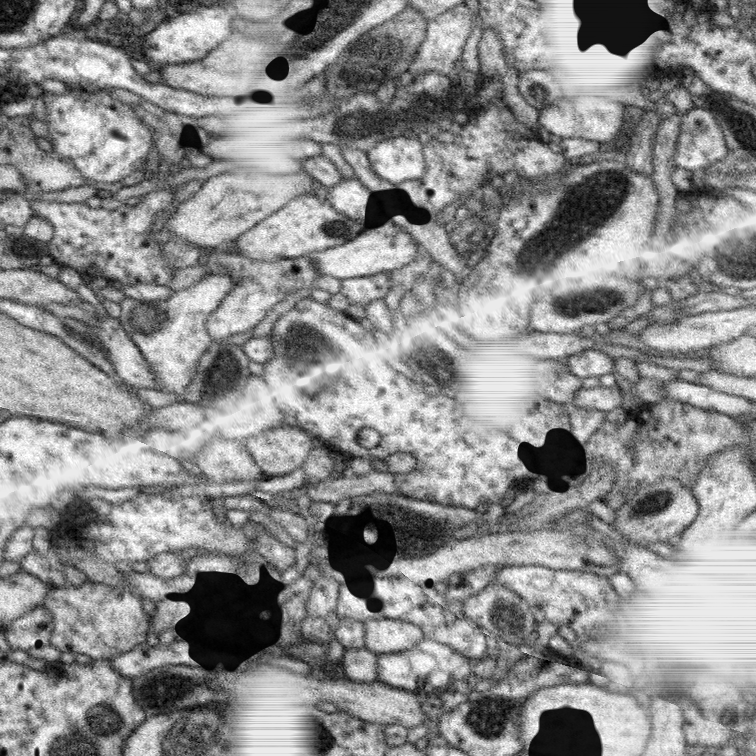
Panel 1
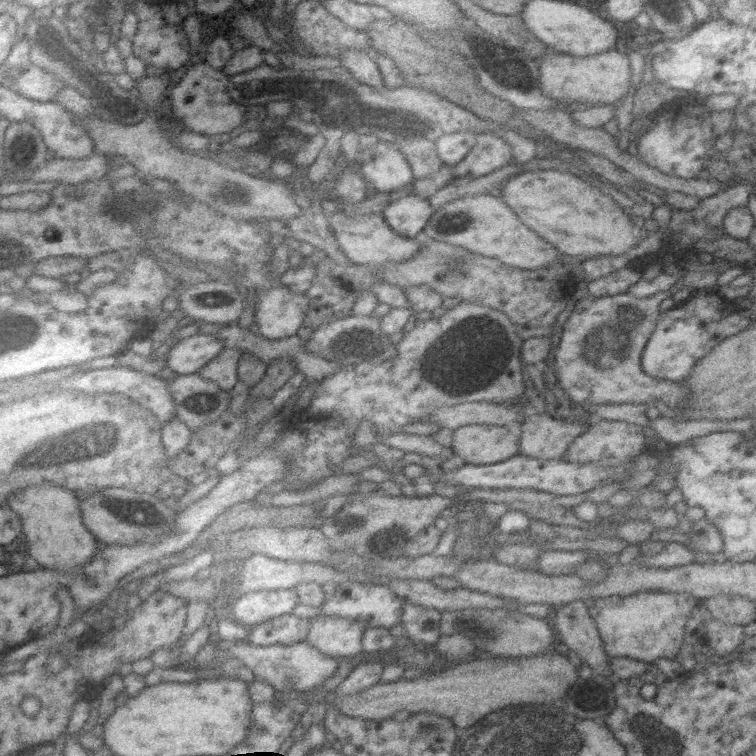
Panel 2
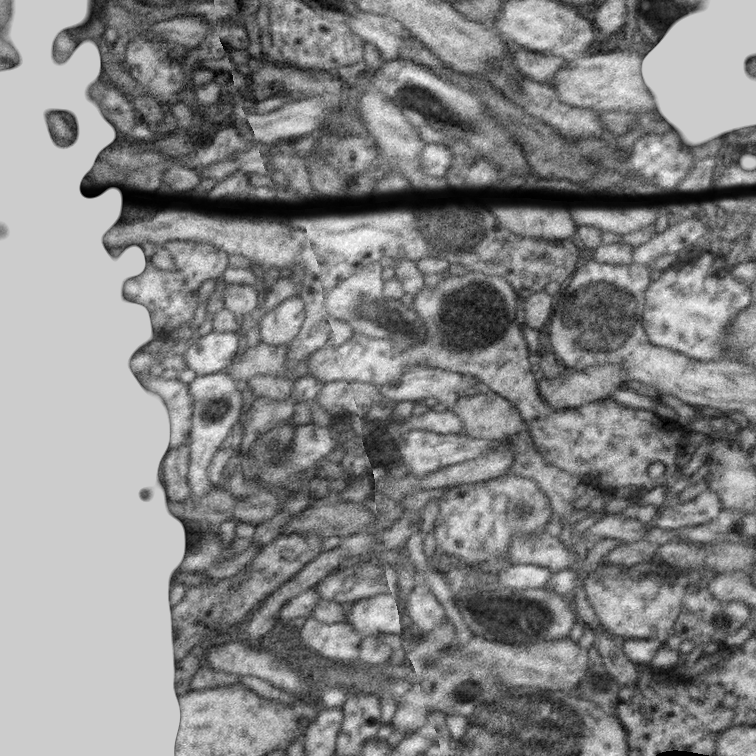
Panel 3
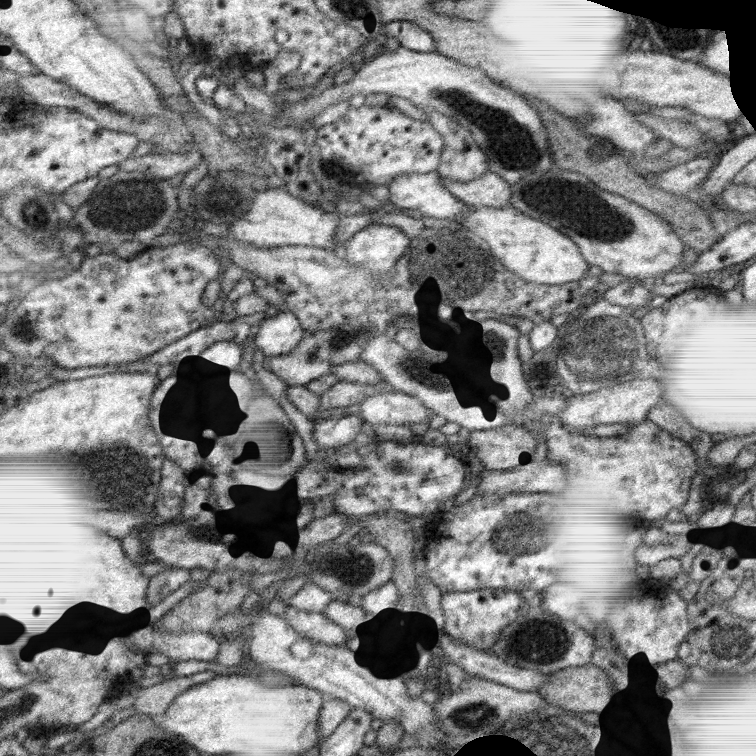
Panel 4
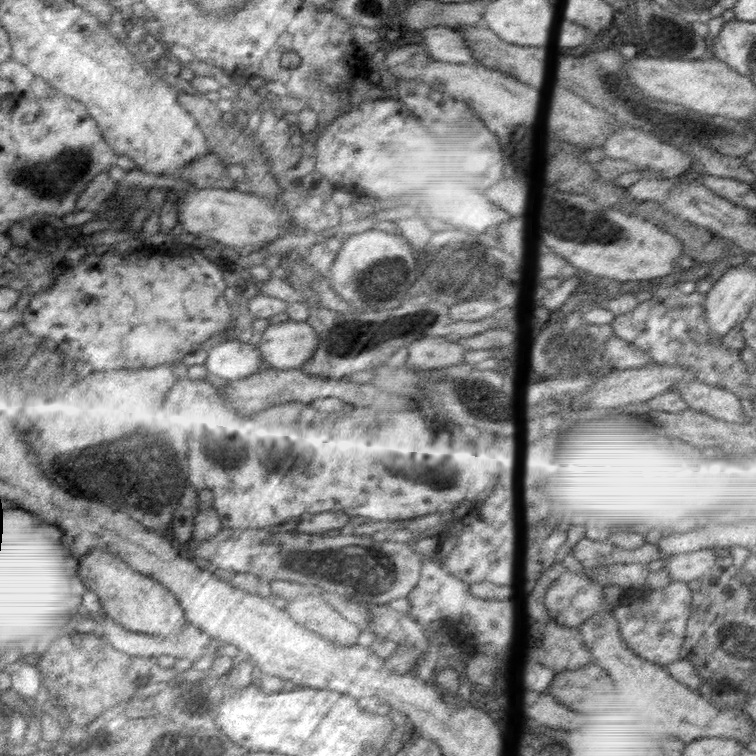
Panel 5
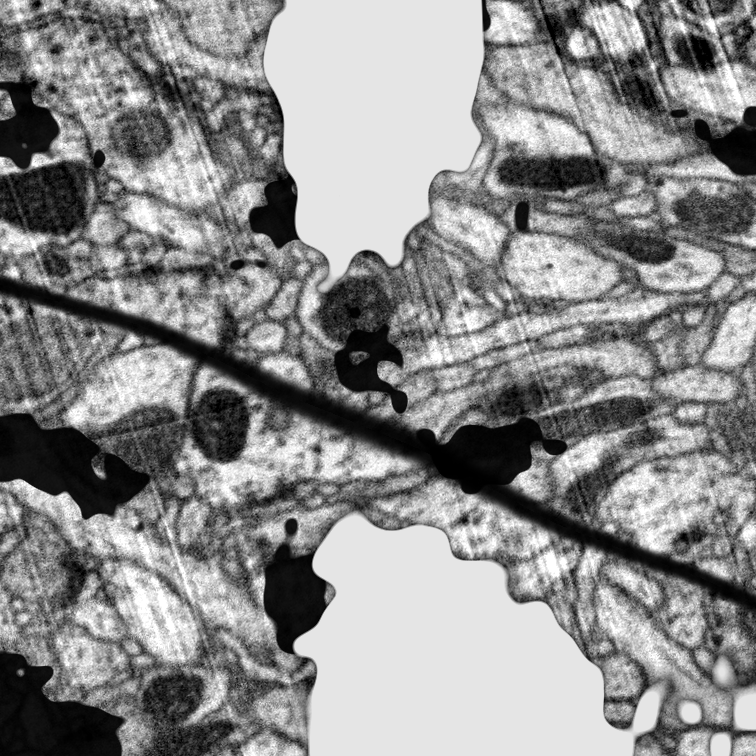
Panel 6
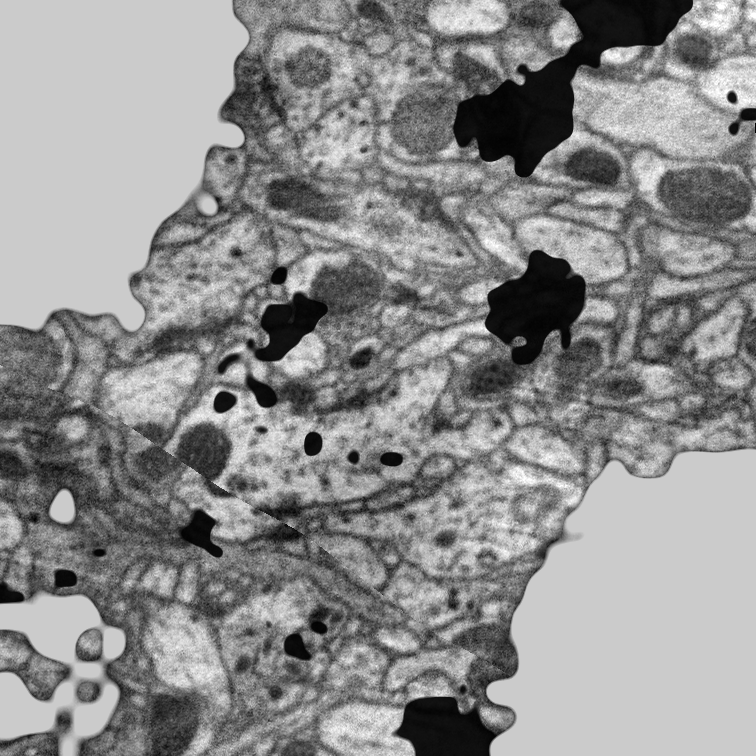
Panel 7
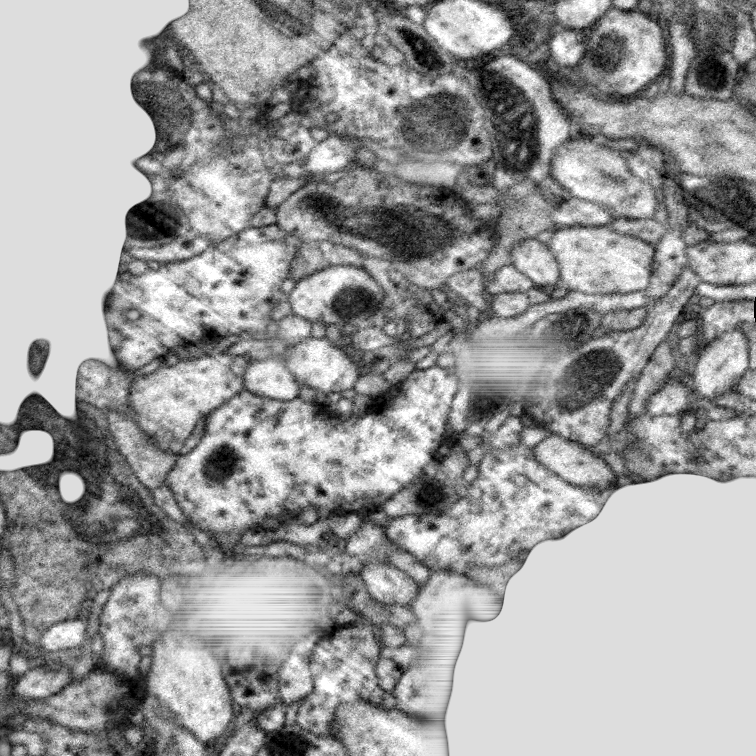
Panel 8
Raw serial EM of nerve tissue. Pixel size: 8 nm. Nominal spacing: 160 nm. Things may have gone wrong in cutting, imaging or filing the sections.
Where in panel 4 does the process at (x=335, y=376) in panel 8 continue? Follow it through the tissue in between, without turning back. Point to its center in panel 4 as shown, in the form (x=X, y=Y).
(x=278, y=334)

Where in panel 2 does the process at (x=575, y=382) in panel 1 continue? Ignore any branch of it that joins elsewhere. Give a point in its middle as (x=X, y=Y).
(x=222, y=369)

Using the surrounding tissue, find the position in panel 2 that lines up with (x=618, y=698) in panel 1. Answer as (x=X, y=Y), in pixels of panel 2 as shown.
(x=117, y=699)

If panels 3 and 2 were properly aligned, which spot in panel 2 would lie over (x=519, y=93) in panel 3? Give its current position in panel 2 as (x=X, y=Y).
(x=524, y=85)

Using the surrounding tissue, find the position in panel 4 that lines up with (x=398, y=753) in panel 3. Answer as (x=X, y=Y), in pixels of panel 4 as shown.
(x=394, y=744)

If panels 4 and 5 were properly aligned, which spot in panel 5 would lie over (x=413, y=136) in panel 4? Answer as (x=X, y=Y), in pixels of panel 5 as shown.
(x=424, y=137)

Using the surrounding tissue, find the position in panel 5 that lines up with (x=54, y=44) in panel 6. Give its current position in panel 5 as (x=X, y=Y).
(x=58, y=27)

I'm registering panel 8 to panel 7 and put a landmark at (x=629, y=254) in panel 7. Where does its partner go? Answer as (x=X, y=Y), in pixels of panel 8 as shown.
(x=642, y=262)

